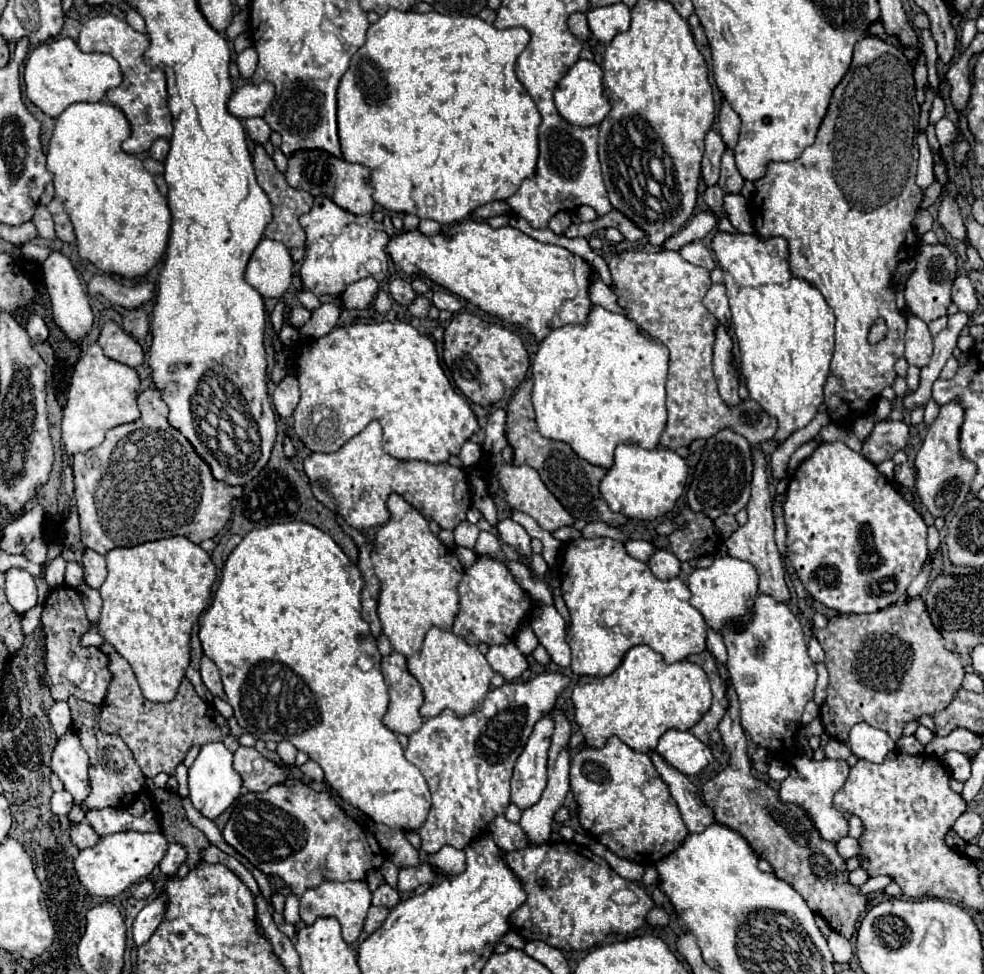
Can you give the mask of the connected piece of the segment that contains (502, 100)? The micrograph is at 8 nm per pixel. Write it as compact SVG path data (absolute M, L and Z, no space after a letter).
M390 8L378 22L370 26L364 46L352 56L350 68L346 70L338 86L338 136L342 156L348 162L360 162L370 168L370 186L374 188L374 202L384 206L388 212L414 214L418 218L430 218L440 224L452 224L468 218L478 206L486 202L508 200L520 188L522 180L534 178L538 160L538 126L542 122L542 116L514 72L516 60L528 42L530 34L524 28L498 30L476 16L448 16L438 14L434 10L428 14L418 14Z

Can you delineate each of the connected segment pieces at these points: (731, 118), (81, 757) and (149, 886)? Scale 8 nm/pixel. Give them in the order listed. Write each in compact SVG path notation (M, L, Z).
M722 100L722 110L718 116L718 130L722 134L722 140L726 146L732 150L738 144L738 132L740 132L740 118L738 114L730 108L726 100Z
M66 732L58 740L52 754L52 772L62 780L64 790L72 794L74 804L84 808L84 800L90 794L88 754L74 732Z
M142 880L142 882L134 888L132 896L134 896L134 898L142 898L142 900L146 900L146 898L152 896L152 892L154 892L154 884L152 884L150 880Z

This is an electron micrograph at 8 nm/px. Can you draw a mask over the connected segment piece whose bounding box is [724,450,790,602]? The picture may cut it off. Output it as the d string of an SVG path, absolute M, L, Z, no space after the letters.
M762 450L752 452L754 460L754 476L752 476L752 498L746 506L748 510L748 522L740 526L736 532L730 534L730 538L724 542L728 548L728 554L740 560L746 560L756 566L760 574L760 592L772 596L776 602L790 602L790 590L786 586L786 574L782 556L774 544L774 518L772 518L772 496L768 490L768 472L766 472L766 454Z

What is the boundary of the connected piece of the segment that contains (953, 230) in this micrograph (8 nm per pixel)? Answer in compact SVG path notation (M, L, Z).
M944 196L942 198L938 220L946 228L946 232L950 232L952 238L956 238L960 242L966 240L966 226L962 222L960 212L958 212L958 204L954 204L954 198L952 196Z

